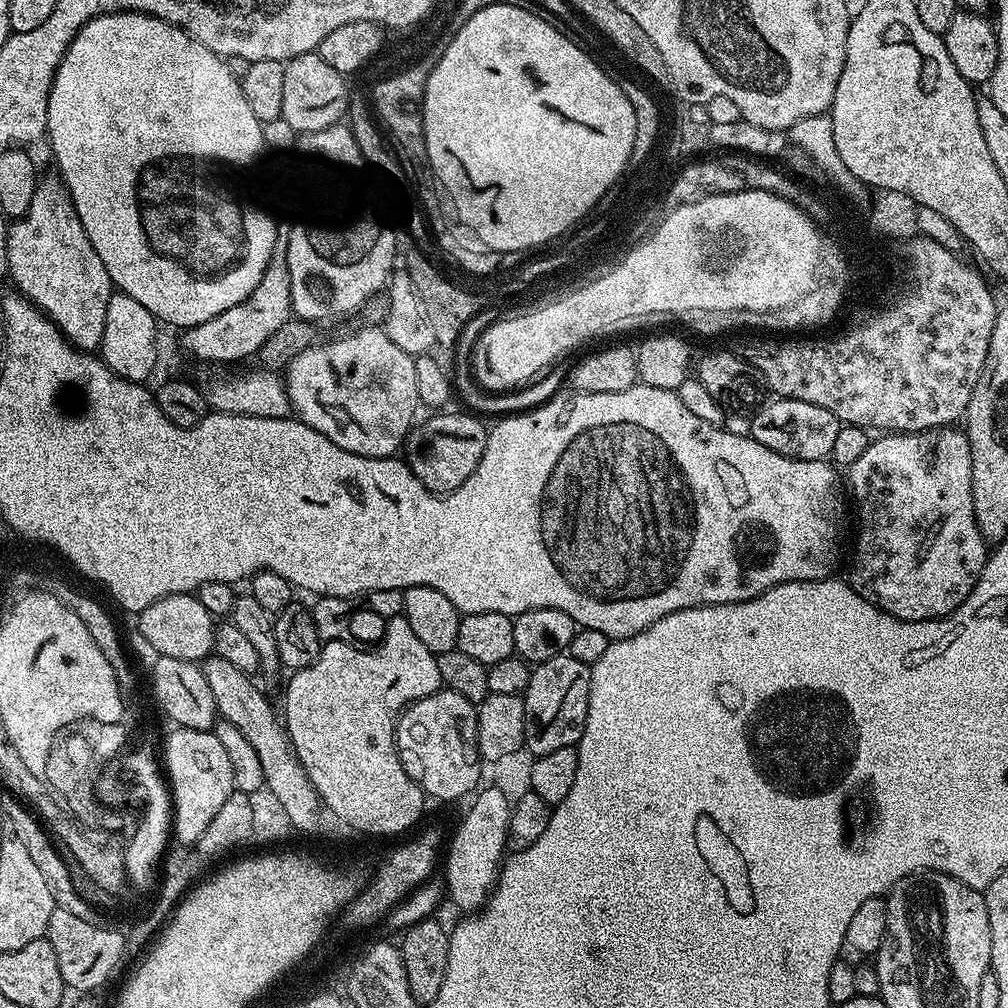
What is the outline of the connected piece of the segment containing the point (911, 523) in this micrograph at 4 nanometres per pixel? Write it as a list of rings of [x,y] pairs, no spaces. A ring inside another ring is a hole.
[[[949,426],[939,429],[935,434],[880,434],[867,446],[866,451],[846,469],[846,484],[852,487],[852,496],[856,499],[856,512],[860,515],[860,533],[856,536],[856,553],[852,556],[852,577],[850,583],[853,590],[866,602],[876,604],[886,614],[899,620],[938,620],[948,616],[974,590],[978,578],[982,574],[985,562],[990,555],[989,541],[978,530],[978,522],[974,518],[974,498],[972,497],[972,459],[970,458],[970,442],[967,431],[959,427]]]

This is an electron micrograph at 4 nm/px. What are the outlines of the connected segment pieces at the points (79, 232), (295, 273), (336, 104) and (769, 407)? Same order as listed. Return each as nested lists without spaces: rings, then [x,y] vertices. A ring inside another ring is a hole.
[[[41,179],[36,185],[34,196],[30,198],[30,210],[11,221],[7,275],[12,276],[16,283],[13,284],[15,291],[28,297],[45,316],[49,316],[73,346],[81,350],[99,349],[105,329],[106,306],[114,293],[114,285],[110,274],[106,274],[106,266],[102,266],[102,258],[98,258],[98,250],[90,246],[90,238],[86,238],[86,230],[82,230],[76,207],[72,205],[67,188],[59,179]]]
[[[395,227],[389,232],[382,232],[380,240],[376,242],[370,256],[364,256],[360,266],[350,266],[348,270],[328,270],[328,264],[318,258],[318,254],[306,244],[302,236],[287,236],[288,249],[286,262],[290,266],[290,298],[292,311],[304,320],[313,320],[316,324],[332,324],[335,320],[348,320],[375,292],[383,293],[393,275],[392,263],[397,263],[398,249],[396,238],[398,232]],[[322,264],[324,270],[322,272]]]
[[[319,51],[307,52],[298,58],[287,61],[284,64],[284,79],[282,93],[282,119],[290,122],[290,126],[294,126],[294,130],[298,134],[305,132],[313,132],[314,130],[322,130],[329,128],[332,124],[339,124],[345,118],[344,111],[348,108],[348,84],[345,77],[338,70],[334,70],[334,66],[324,61],[319,54]]]
[[[772,398],[761,404],[751,413],[750,420],[752,439],[791,460],[828,460],[834,450],[838,430],[842,427],[839,418],[830,414],[830,410],[822,410],[822,406],[814,406],[814,402],[783,398]]]

